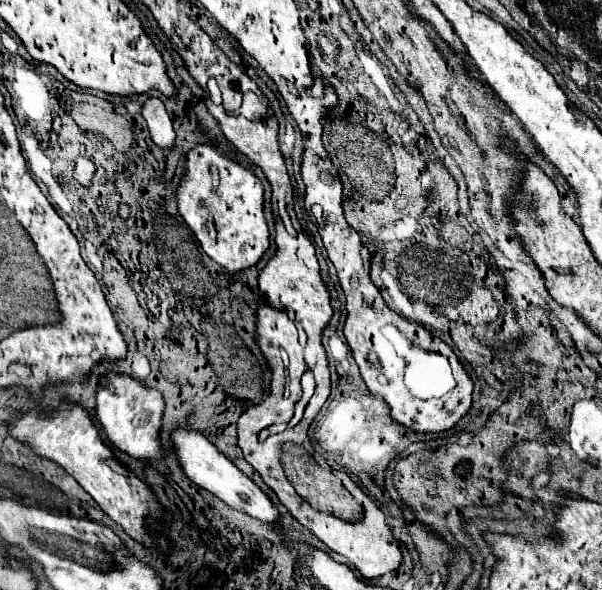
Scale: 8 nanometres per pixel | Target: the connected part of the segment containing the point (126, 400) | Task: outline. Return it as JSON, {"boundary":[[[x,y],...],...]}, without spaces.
{"boundary":[[[107,375],[109,387],[97,389],[97,419],[103,425],[109,441],[131,455],[133,459],[161,459],[159,427],[163,415],[163,397],[157,389],[147,389],[141,381],[121,375]]]}

